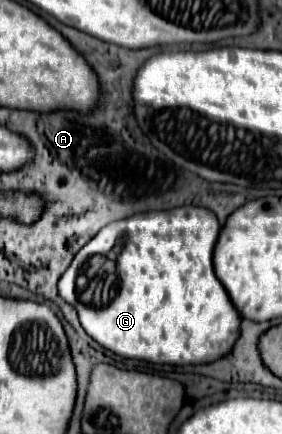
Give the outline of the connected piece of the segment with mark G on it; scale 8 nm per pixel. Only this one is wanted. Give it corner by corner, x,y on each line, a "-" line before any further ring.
180,206
174,210
166,210
166,212
144,212
144,214
136,214
132,218
112,222
112,224
104,226
86,246
80,248
80,252
74,256
72,264
68,266
68,270
64,272
64,276
58,282
58,294
64,302
68,302
70,306
76,308
80,324
86,330
86,334
92,336
100,346
112,350
114,354
118,354
122,358
136,358
136,360
146,360
146,362
154,362
154,364
174,364
174,366
214,362
214,360
222,358
224,354
228,354
228,350
234,346
234,342
238,338
238,326
240,326
240,312
234,308
232,300
228,298
224,286
220,284
220,280
216,278
214,268
212,268
212,252
214,252
218,234
220,234
220,224
218,224
216,214
212,210
200,208
200,206

